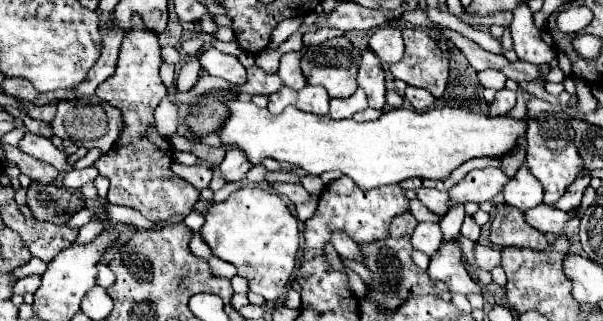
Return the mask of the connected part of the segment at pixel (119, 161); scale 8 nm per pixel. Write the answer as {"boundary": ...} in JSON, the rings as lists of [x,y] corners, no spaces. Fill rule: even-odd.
{"boundary":[[[133,18],[133,28],[123,38],[119,50],[115,74],[101,82],[95,90],[99,100],[105,100],[113,108],[119,108],[123,114],[123,130],[117,144],[111,148],[111,152],[101,154],[101,158],[93,164],[99,170],[99,176],[111,182],[107,200],[111,204],[135,208],[151,222],[165,222],[173,216],[185,218],[189,212],[193,212],[193,206],[199,198],[199,190],[195,186],[171,172],[173,148],[155,126],[153,112],[167,94],[167,88],[159,78],[161,64],[163,58],[157,36],[145,30],[141,18]]]}

